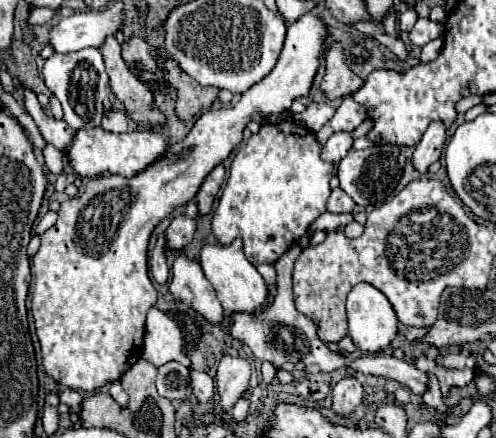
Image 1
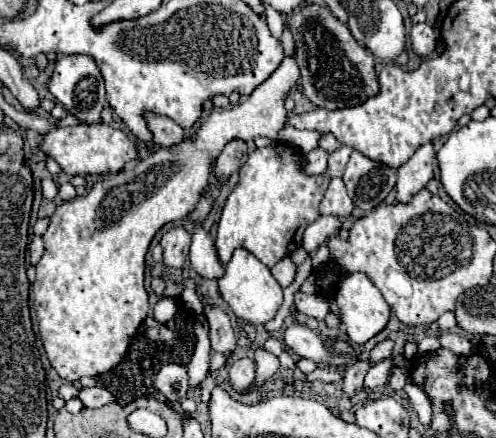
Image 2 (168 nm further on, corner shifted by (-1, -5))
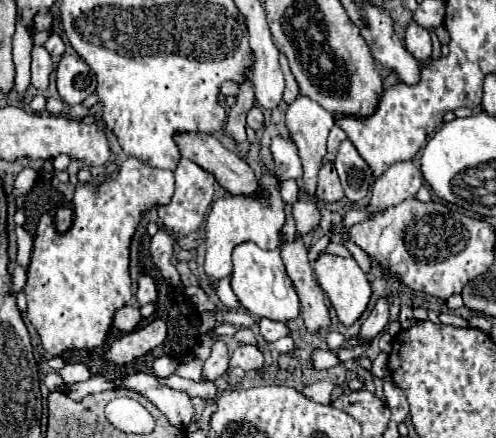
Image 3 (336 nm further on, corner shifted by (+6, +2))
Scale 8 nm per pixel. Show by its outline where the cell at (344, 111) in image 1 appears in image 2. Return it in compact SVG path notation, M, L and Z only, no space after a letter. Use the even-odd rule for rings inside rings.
M284 127L280 133L278 133L278 139L282 143L288 143L296 149L300 149L302 153L308 153L312 149L318 147L318 139L320 139L320 133L318 131L302 131L302 129L296 129L296 127Z

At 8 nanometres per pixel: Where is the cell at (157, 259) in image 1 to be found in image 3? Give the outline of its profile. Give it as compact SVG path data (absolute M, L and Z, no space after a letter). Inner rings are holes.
M141 276L141 278L139 278L137 300L139 300L141 306L157 300L157 288L155 288L155 280L153 280L151 276Z

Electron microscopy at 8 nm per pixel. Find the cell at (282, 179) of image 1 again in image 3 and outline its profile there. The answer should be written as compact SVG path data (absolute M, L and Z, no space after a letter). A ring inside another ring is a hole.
M265 170L265 174L257 182L259 182L259 190L255 194L217 198L211 206L205 224L205 246L207 246L205 272L211 282L229 276L231 250L237 244L253 240L259 248L269 248L269 250L275 250L281 244L279 232L285 224L285 202L281 200L279 194L279 180L271 170Z

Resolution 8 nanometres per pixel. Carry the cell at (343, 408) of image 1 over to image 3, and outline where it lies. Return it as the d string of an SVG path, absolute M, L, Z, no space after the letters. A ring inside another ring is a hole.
M379 298L369 318L363 322L359 330L359 344L371 344L387 326L389 322L389 306L385 298Z

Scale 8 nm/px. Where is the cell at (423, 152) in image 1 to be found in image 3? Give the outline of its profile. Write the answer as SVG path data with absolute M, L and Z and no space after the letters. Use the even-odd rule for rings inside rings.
M405 160L405 162L393 164L383 176L379 176L373 182L371 204L363 210L349 210L341 218L341 226L351 228L353 224L367 218L371 212L377 212L377 210L383 210L389 206L397 206L399 202L413 198L417 194L417 190L421 188L421 184L423 184L423 174L415 160Z

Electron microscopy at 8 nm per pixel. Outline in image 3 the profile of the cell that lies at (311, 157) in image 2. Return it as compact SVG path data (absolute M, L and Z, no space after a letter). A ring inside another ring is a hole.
M275 136L271 138L271 154L273 154L273 172L279 178L279 182L293 178L293 180L301 180L303 178L303 164L301 164L301 156L299 156L299 148L295 146L295 142L289 138L281 138Z

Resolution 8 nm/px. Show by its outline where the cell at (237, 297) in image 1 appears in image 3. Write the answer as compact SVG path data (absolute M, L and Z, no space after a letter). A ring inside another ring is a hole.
M243 242L233 248L233 272L231 290L239 298L241 308L257 318L269 318L277 322L293 320L299 316L299 296L285 272L279 250L261 250L253 242Z

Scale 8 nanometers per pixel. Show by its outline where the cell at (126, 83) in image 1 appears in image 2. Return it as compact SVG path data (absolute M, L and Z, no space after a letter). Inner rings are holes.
M148 115L148 127L154 133L154 141L160 147L166 147L166 149L176 147L178 143L182 143L182 141L188 139L186 133L184 133L184 129L178 123L174 123L172 119L168 119L168 117Z

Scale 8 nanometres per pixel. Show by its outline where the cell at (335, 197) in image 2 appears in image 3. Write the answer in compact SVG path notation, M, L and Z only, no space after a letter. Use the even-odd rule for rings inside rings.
M325 164L319 170L319 176L317 178L319 178L317 180L317 200L319 202L333 204L333 202L337 202L337 200L341 200L345 196L333 164Z

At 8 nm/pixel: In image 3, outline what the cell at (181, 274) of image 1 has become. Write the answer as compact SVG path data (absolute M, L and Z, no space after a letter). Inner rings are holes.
M217 338L213 342L213 348L211 348L211 356L203 364L203 376L205 376L205 380L215 380L215 378L223 376L229 370L227 362L229 362L227 344L221 338Z

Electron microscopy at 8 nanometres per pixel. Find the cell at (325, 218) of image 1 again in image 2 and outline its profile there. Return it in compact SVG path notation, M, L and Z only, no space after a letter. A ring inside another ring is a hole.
M320 215L314 223L310 223L304 231L304 239L302 239L302 247L312 253L316 251L320 245L324 245L330 235L336 235L340 229L340 219L338 217L326 217Z

